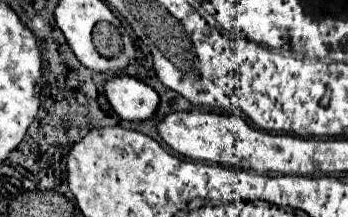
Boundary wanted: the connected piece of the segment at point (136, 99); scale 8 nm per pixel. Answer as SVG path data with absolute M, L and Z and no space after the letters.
M128 75L110 77L104 83L104 95L112 109L126 121L150 119L158 107L158 93L146 83Z

